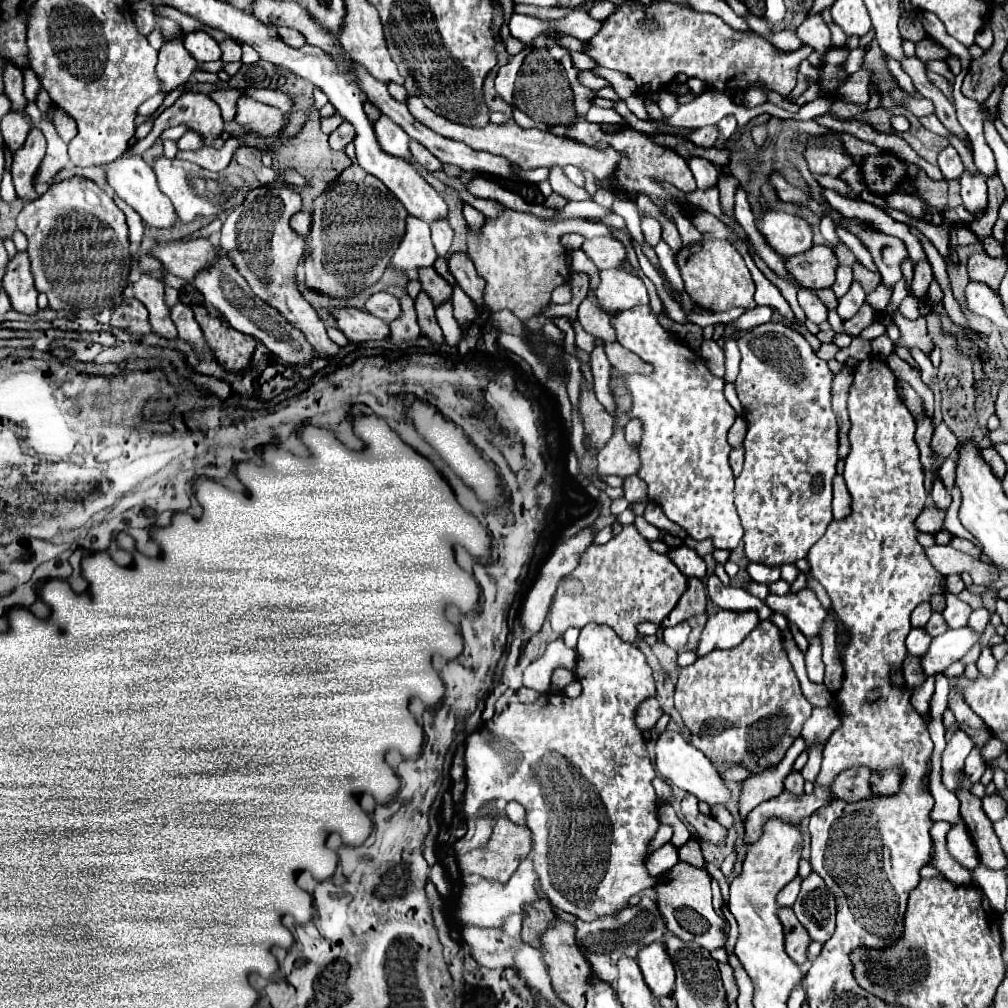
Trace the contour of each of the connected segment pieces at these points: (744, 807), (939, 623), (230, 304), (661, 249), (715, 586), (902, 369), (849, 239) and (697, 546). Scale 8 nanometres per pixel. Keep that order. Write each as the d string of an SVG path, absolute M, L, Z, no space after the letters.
M800 737L800 739L796 739L796 743L788 749L786 757L778 763L778 767L764 769L762 773L752 775L752 777L748 777L748 779L744 779L744 781L740 783L742 791L740 791L740 799L738 799L738 813L740 813L742 821L746 821L748 813L750 813L756 805L760 805L760 803L764 803L764 801L768 801L768 799L772 799L772 797L778 797L778 795L784 791L784 789L782 789L782 781L786 779L786 773L792 771L792 765L794 765L796 757L798 757L802 751L804 751L804 741L802 741L802 737Z
M932 613L930 621L926 623L924 629L926 629L926 633L928 633L930 637L936 637L936 635L942 635L944 631L948 631L948 627L946 627L946 623L944 623L944 619L942 619L940 613Z
M226 257L218 259L208 271L200 273L192 283L204 295L206 303L212 305L214 309L218 309L236 331L252 335L254 339L262 341L282 361L286 361L290 365L310 365L316 359L314 347L304 339L302 331L294 329L294 325L290 325L286 321L286 317L282 317L282 313L278 313L274 307L266 305L266 301L262 301L258 295L254 295L250 285L246 283L244 277L240 277L240 273L236 271L236 267L230 259L226 259Z
M661 239L654 248L664 274L671 285L678 291L684 289L684 284L676 263L676 253Z
M712 575L708 579L708 595L718 607L728 609L728 611L736 611L736 613L756 611L760 621L770 619L770 615L772 615L772 609L762 599L750 595L748 591L740 591L740 589L734 589L734 587L724 587L722 581L716 575Z
M892 353L886 361L888 361L890 369L894 371L896 379L898 379L900 383L908 383L908 385L920 395L920 399L922 399L922 403L924 403L924 409L926 409L928 417L934 419L934 407L932 407L932 405L934 405L934 397L932 397L932 391L922 383L918 371L916 371L914 367L910 367L906 361L902 361L896 353Z
M836 227L836 231L838 231L838 237L840 237L840 241L842 243L846 243L848 247L850 247L850 251L856 255L856 259L868 269L868 271L878 271L878 267L874 265L874 261L872 261L872 257L870 257L870 253L868 253L868 249L854 237L854 235L850 235L844 227Z
M686 539L684 541L690 549L694 549L700 557L704 557L704 555L708 555L708 553L712 553L714 551L714 547L712 547L712 541L710 539L706 539L706 541L694 541L694 539Z

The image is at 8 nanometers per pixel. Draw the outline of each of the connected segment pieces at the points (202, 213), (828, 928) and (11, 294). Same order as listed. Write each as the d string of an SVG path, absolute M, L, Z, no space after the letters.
M160 157L154 161L154 171L158 175L160 191L172 201L178 217L182 223L192 223L196 219L208 219L208 217L220 217L224 219L230 209L236 209L244 201L244 191L250 191L250 183L244 183L240 175L234 173L212 173L206 171L190 161L180 159L166 159Z
M812 873L802 881L794 913L812 941L826 943L836 929L836 901L826 883Z
M18 253L6 269L4 291L12 303L12 309L24 315L34 315L38 311L38 291L34 287L34 277L30 273L30 261L26 253Z

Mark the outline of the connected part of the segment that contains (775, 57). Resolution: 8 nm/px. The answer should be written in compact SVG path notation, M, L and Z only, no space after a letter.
M626 1L626 5L618 7L618 11L604 21L600 33L590 39L590 49L586 53L592 59L596 59L600 67L622 71L630 79L634 79L636 85L640 87L638 95L658 91L660 87L670 83L678 73L686 73L688 77L698 77L710 89L722 93L734 93L734 91L748 93L754 87L764 87L780 95L790 95L790 91L796 85L798 65L802 59L806 59L812 53L812 49L802 47L792 53L780 53L768 39L760 37L758 33L738 33L730 25L726 25L718 15L694 13L686 5L674 5L666 1L654 1L652 9L644 7L638 1Z

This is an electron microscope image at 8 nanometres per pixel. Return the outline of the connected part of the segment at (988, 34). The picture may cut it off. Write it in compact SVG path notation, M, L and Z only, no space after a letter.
M985 24L975 37L975 44L983 50L988 50L994 41L993 32L988 24Z

